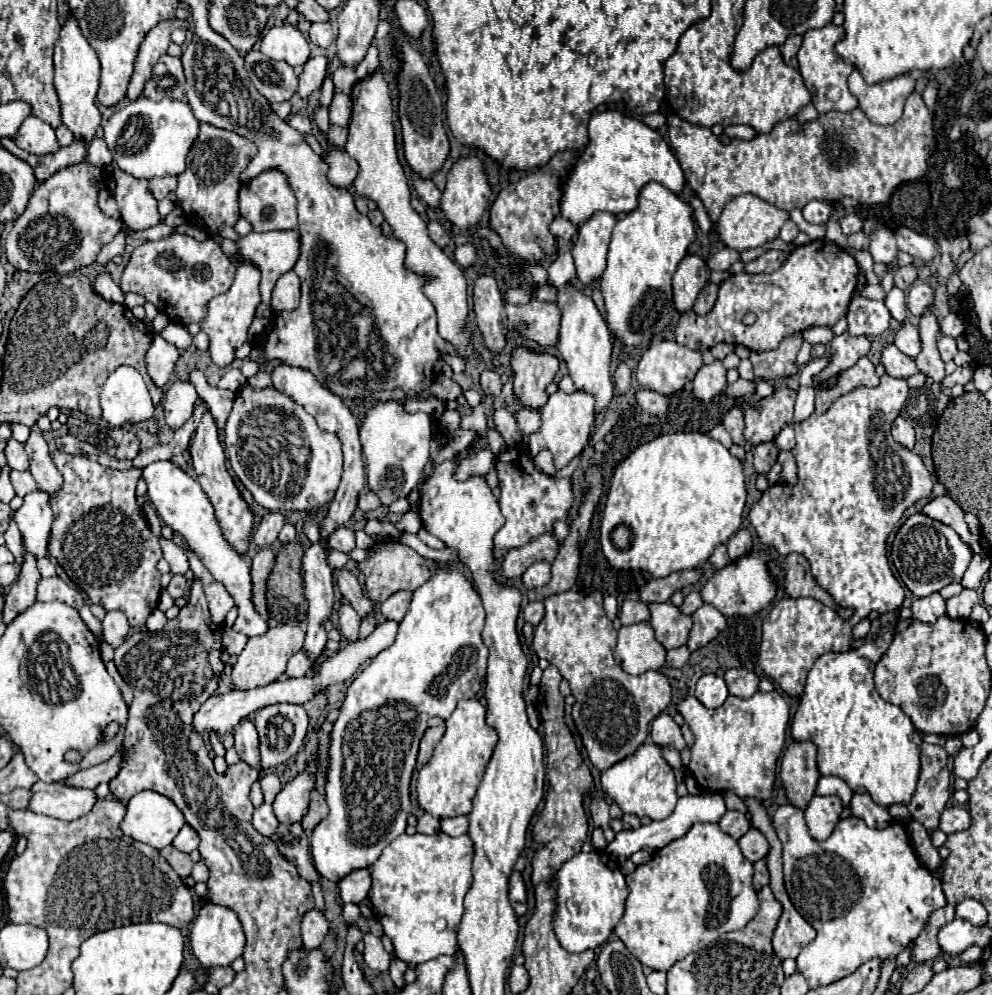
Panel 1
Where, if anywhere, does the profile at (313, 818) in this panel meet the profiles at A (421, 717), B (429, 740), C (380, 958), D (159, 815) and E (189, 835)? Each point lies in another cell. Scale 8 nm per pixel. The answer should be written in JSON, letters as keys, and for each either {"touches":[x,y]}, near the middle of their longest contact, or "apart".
{"A":{"touches":[322,819]},"B":"apart","C":"apart","D":"apart","E":"apart"}

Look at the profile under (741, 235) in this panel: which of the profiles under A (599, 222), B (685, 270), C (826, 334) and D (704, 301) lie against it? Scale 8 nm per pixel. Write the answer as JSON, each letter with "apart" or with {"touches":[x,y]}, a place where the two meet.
{"A":"apart","B":"apart","C":"apart","D":"apart"}

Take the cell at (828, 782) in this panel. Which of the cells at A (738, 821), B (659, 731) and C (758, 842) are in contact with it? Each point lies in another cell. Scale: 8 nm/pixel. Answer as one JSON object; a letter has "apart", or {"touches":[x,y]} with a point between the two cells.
{"A":"apart","B":"apart","C":"apart"}

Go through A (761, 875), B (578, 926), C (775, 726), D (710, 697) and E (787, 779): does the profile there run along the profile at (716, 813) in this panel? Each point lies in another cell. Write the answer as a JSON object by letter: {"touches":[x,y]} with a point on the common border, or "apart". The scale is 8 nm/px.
{"A":"apart","B":{"touches":[611,857]},"C":{"touches":[714,792]},"D":"apart","E":"apart"}

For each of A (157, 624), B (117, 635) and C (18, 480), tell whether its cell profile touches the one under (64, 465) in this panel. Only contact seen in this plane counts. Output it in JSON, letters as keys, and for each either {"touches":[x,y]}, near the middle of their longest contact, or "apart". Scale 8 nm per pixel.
{"A":{"touches":[147,617]},"B":{"touches":[124,614]},"C":"apart"}

